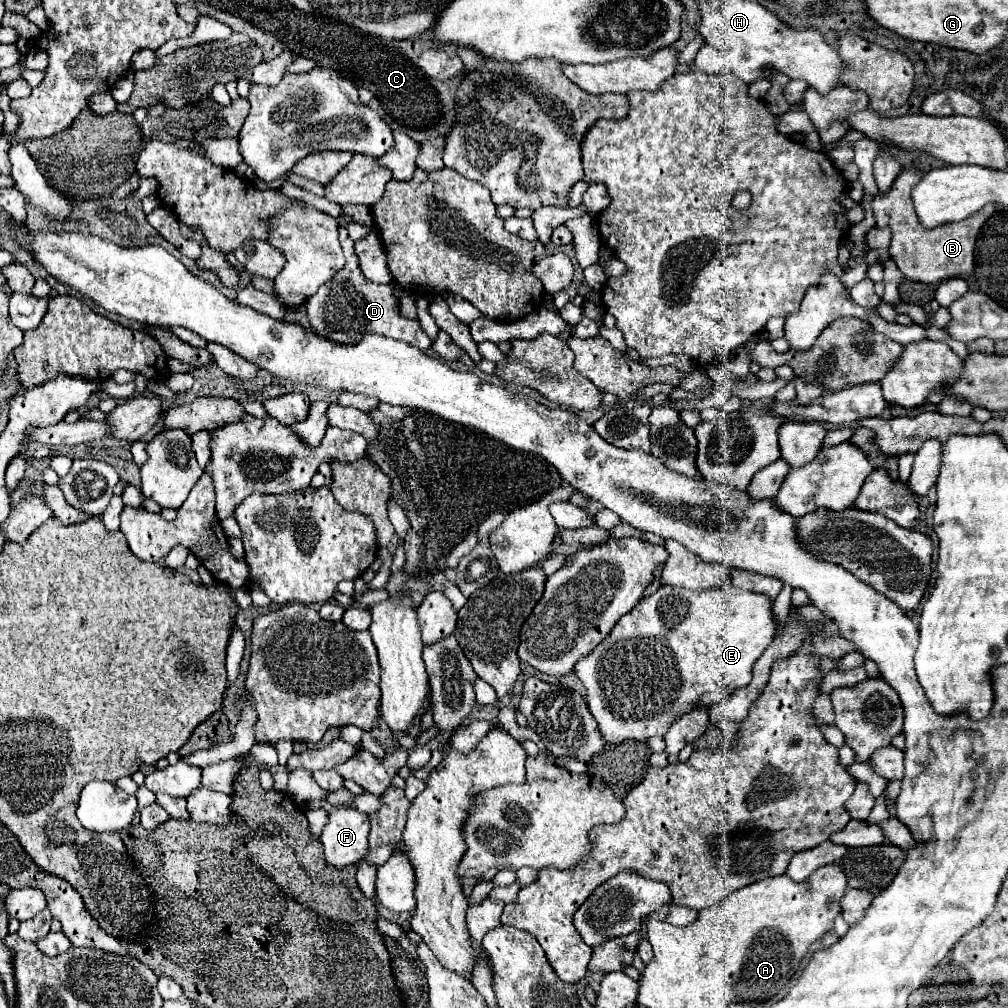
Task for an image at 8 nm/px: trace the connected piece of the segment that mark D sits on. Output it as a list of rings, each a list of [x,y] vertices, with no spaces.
[[[340,226],[340,244],[346,256],[346,266],[332,280],[328,280],[328,284],[320,286],[318,292],[306,302],[308,320],[314,332],[318,332],[320,336],[328,336],[330,340],[340,344],[356,344],[362,340],[364,334],[380,334],[394,340],[402,340],[418,350],[426,350],[428,348],[426,332],[416,330],[412,334],[412,326],[418,326],[418,322],[404,320],[400,316],[400,312],[396,310],[396,298],[392,296],[392,288],[382,284],[372,284],[360,272],[360,264],[354,252],[354,242],[344,226]]]

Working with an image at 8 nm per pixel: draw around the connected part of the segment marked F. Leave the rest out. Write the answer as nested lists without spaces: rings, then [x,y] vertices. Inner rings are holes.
[[[340,806],[330,812],[328,824],[320,836],[326,862],[334,868],[358,864],[368,854],[370,818],[352,806]]]

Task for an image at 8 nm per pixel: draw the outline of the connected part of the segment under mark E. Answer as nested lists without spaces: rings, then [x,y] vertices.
[[[732,584],[726,588],[706,588],[706,590],[688,590],[682,586],[660,586],[652,596],[642,598],[640,604],[636,604],[636,608],[632,608],[632,612],[624,614],[622,620],[616,624],[616,628],[612,628],[612,632],[588,656],[584,656],[584,660],[580,660],[574,670],[586,688],[588,706],[594,706],[594,718],[598,722],[602,738],[606,742],[622,742],[628,738],[646,742],[652,736],[664,736],[666,730],[670,728],[670,724],[676,722],[680,716],[688,714],[690,710],[694,710],[698,706],[712,706],[718,700],[724,700],[728,694],[732,694],[732,690],[746,686],[752,680],[752,666],[762,656],[762,652],[772,644],[774,634],[776,634],[776,624],[774,624],[774,616],[772,616],[772,598],[770,596],[740,590]]]

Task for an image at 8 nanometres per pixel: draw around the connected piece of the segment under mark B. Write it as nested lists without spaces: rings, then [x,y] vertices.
[[[910,164],[902,168],[902,172],[892,182],[892,188],[884,194],[878,194],[872,200],[874,218],[878,226],[890,226],[892,230],[892,242],[890,242],[890,256],[902,270],[902,274],[912,282],[940,282],[954,276],[970,274],[974,268],[974,244],[976,236],[982,228],[982,224],[994,214],[994,204],[984,206],[980,212],[968,216],[962,222],[946,224],[940,228],[920,228],[920,220],[916,220],[916,212],[912,208],[912,188],[916,186],[916,180],[920,180],[924,172],[916,168],[916,164]]]

